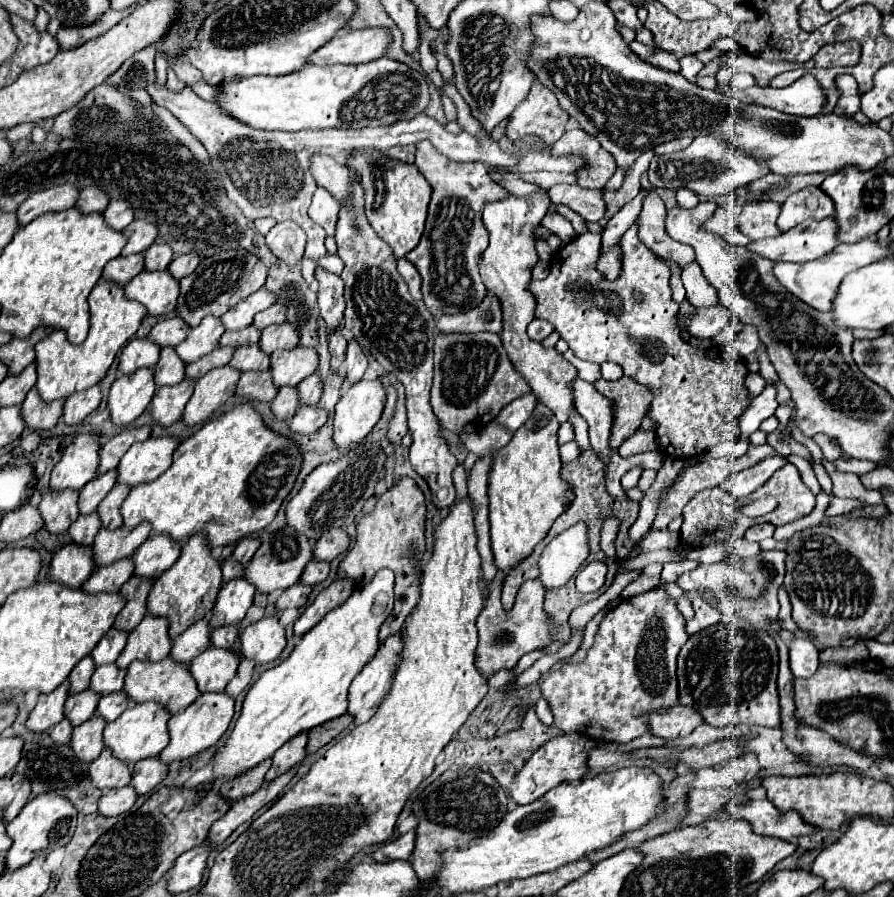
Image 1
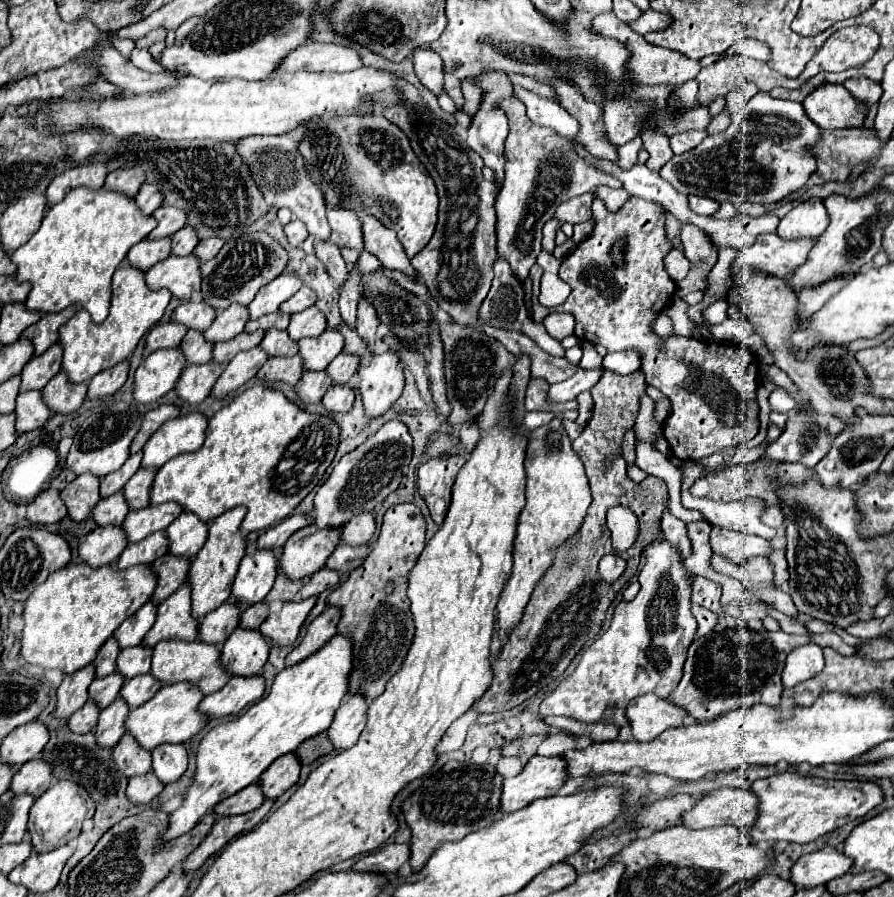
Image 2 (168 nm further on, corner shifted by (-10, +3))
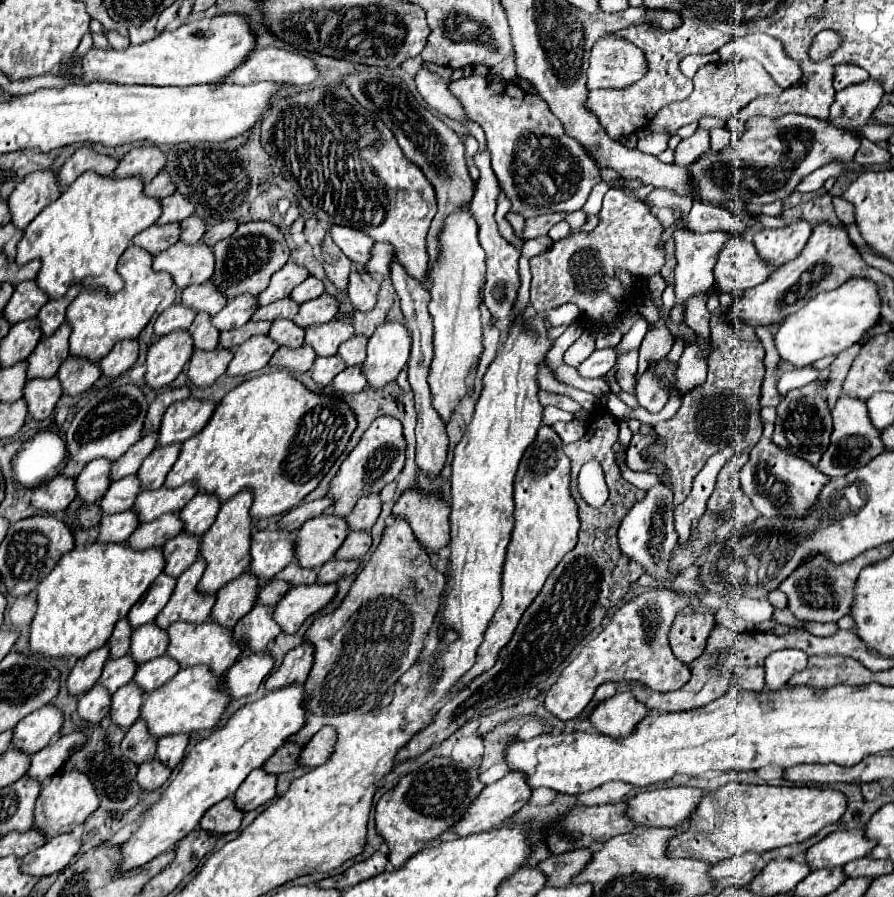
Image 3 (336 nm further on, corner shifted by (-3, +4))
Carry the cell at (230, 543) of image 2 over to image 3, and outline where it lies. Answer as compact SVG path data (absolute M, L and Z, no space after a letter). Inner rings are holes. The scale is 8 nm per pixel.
M250 490L238 492L230 502L220 506L220 512L210 526L210 530L200 540L200 558L206 560L206 570L198 582L198 594L216 594L222 586L236 580L242 570L250 564L250 534L252 534L252 520L250 520Z

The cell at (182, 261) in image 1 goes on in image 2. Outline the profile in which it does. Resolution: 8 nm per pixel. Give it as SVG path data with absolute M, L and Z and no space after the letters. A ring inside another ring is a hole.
M209 237L209 239L203 239L203 241L199 241L199 245L197 245L197 249L195 249L195 255L201 259L201 261L209 261L209 259L213 259L217 253L219 253L219 249L225 245L225 239L221 239L221 237Z

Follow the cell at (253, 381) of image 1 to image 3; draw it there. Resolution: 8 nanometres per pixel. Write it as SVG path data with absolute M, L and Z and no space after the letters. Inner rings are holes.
M300 346L300 348L278 348L274 356L270 358L268 366L278 368L278 370L290 370L290 372L306 372L314 364L316 354L310 346Z

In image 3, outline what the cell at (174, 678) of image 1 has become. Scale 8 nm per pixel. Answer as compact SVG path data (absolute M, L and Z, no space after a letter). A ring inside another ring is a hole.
M206 620L202 624L174 624L168 628L168 648L166 656L176 660L180 668L190 668L190 666L208 666L216 676L224 674L238 658L240 646L234 644L232 640L232 630L220 628L218 624Z

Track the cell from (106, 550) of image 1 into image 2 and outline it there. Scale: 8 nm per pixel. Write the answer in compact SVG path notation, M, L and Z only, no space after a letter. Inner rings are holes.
M165 503L159 507L149 505L141 511L129 511L127 519L123 521L123 531L131 543L137 543L155 531L165 531L179 515L181 507L177 507L177 503Z

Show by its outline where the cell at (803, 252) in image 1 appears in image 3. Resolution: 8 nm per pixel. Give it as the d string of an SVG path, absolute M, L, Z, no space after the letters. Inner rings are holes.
M732 238L726 242L714 266L714 284L718 292L742 294L744 290L762 284L774 270L776 266L760 258L752 240Z

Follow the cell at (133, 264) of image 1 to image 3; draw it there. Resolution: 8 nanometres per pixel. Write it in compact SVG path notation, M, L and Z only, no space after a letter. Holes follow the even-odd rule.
M154 224L154 226L146 228L144 232L140 232L138 236L134 236L132 244L138 248L144 248L152 256L156 256L156 254L168 250L168 246L176 244L178 236L180 236L178 224L166 224L166 226Z

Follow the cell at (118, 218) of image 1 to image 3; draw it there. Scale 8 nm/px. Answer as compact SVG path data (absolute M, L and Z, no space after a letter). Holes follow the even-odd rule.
M158 172L156 178L144 186L144 194L152 196L156 200L162 200L162 198L174 194L174 192L176 192L174 184L170 182L170 176L166 172Z

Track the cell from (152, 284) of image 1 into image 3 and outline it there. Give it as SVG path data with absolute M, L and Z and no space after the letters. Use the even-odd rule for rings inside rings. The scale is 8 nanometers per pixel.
M176 242L166 252L154 256L152 268L168 272L178 288L186 288L210 280L214 272L214 256L212 250L202 242L194 246Z

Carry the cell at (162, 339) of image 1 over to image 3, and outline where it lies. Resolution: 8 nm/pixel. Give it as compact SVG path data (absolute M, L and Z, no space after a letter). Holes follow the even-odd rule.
M210 280L206 284L200 284L200 286L188 286L182 292L182 304L186 308L192 308L196 312L206 312L210 316L218 314L218 310L222 310L222 306L226 302L228 300L222 298L218 288Z

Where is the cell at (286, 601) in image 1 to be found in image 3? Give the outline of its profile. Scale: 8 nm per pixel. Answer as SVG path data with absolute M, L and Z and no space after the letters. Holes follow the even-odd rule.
M328 560L324 566L320 566L318 570L318 580L320 584L332 584L332 582L338 582L340 578L344 576L350 576L356 572L360 560Z

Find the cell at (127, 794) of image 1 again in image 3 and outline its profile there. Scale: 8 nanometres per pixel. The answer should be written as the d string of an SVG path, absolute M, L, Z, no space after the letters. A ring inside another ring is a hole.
M150 760L140 764L136 774L136 784L146 792L154 792L168 780L168 776L170 776L170 770L166 766L162 766L158 760Z

